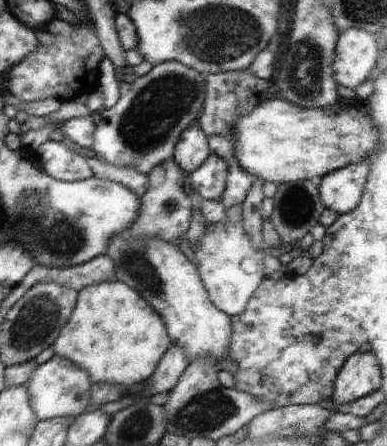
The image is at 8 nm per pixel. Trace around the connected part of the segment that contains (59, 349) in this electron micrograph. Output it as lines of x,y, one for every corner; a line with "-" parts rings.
116,278
83,287
77,295
69,322
52,344
54,354
83,368
93,383
131,386
152,374
171,338
159,314
130,286

